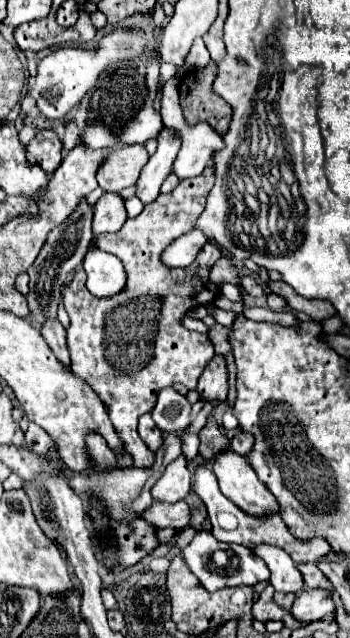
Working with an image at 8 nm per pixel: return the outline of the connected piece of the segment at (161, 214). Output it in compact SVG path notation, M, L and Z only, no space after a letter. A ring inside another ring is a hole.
M214 164L206 166L206 170L196 178L180 180L180 184L170 194L160 194L154 202L144 206L140 216L128 218L118 232L94 236L94 244L100 250L112 252L122 260L126 268L126 288L122 292L108 298L94 298L94 294L86 290L86 274L80 272L64 290L64 308L70 316L70 328L66 332L66 338L72 358L72 372L78 374L78 378L82 378L102 398L106 406L106 414L118 438L122 440L126 452L132 456L134 468L150 470L154 464L154 452L150 452L150 448L142 442L142 438L136 432L138 418L154 408L154 398L160 388L172 386L176 382L184 382L184 386L194 390L202 370L206 368L206 362L214 356L214 346L210 338L200 332L184 328L182 320L188 314L188 310L196 306L208 306L216 300L218 286L210 282L210 270L220 260L222 254L220 248L212 242L206 242L198 252L196 260L186 268L170 268L160 258L166 246L170 246L176 238L196 228L196 220L204 210L206 196L212 190L212 186L214 186Z

